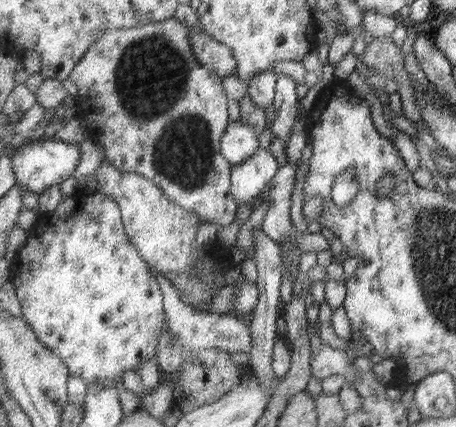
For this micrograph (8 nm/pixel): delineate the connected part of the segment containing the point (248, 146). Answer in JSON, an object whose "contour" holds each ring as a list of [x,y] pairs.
{"contour":[[[242,120],[230,124],[221,143],[221,152],[232,164],[240,165],[260,149],[258,132]]]}

